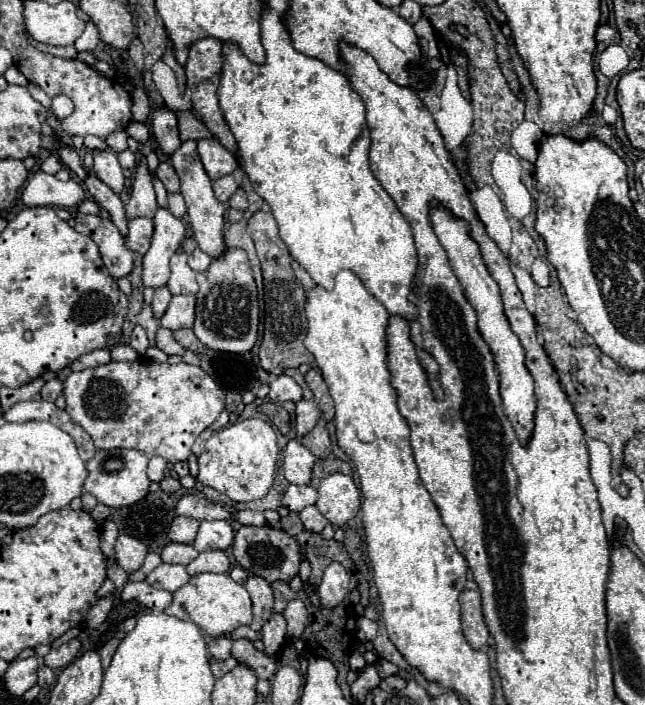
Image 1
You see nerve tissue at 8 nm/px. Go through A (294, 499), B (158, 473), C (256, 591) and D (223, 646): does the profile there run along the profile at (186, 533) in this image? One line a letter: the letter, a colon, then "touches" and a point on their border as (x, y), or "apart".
A: apart
B: apart
C: apart
D: apart

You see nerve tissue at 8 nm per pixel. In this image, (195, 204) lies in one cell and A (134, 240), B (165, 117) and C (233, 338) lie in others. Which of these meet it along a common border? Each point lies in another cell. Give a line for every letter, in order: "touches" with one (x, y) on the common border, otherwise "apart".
A: apart
B: touches (175, 150)
C: touches (220, 253)

